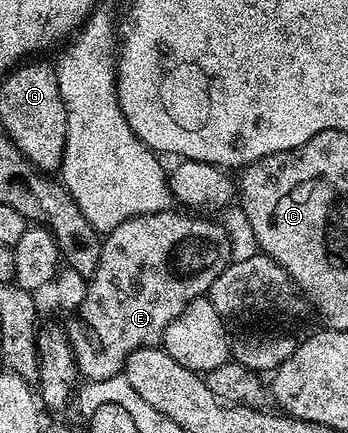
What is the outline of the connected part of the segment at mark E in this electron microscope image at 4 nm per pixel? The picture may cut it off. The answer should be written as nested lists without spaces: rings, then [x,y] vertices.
[[[158,210],[151,214],[134,216],[127,222],[115,226],[101,241],[99,270],[89,280],[87,298],[77,309],[73,320],[67,324],[69,341],[75,354],[78,373],[86,381],[106,380],[122,375],[125,360],[137,348],[156,348],[163,334],[183,310],[195,299],[204,297],[211,282],[233,260],[233,243],[222,223],[196,220],[196,215]]]

